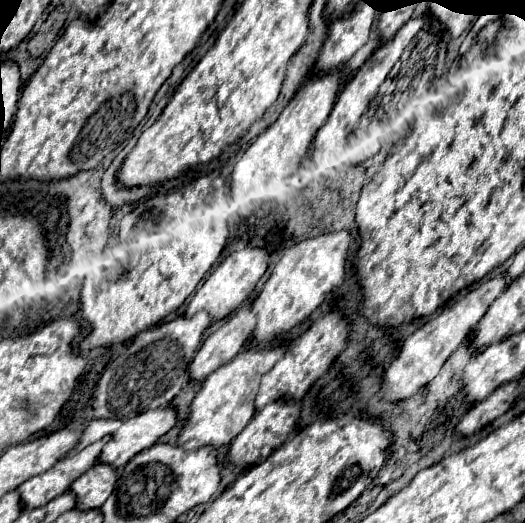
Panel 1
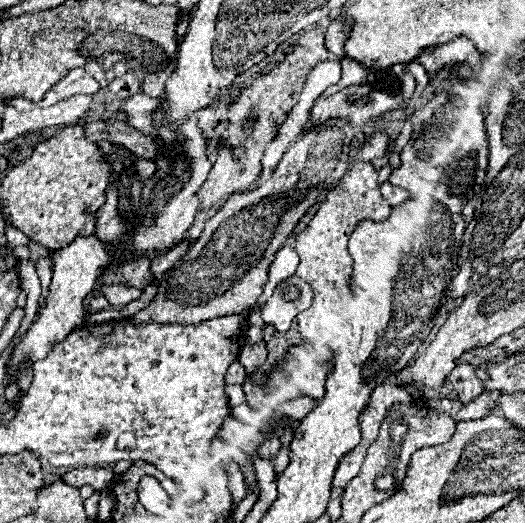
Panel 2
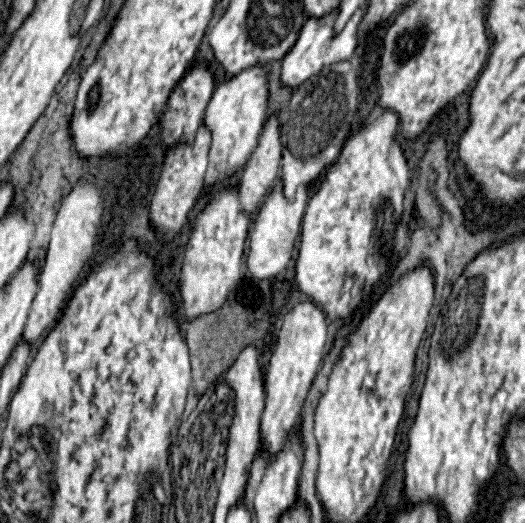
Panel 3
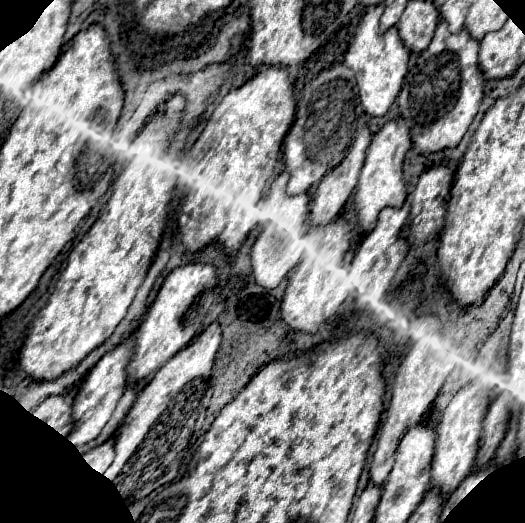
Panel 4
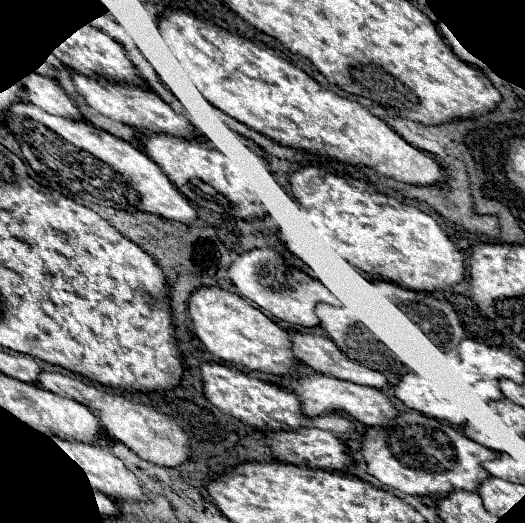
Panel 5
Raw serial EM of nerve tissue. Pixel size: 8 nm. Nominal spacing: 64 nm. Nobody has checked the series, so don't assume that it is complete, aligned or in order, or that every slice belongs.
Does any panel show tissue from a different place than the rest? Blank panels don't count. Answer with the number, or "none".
2

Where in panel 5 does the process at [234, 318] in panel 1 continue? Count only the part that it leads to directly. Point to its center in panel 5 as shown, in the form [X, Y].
[320, 353]

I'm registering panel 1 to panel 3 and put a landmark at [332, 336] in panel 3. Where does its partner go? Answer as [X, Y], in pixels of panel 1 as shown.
[232, 163]

